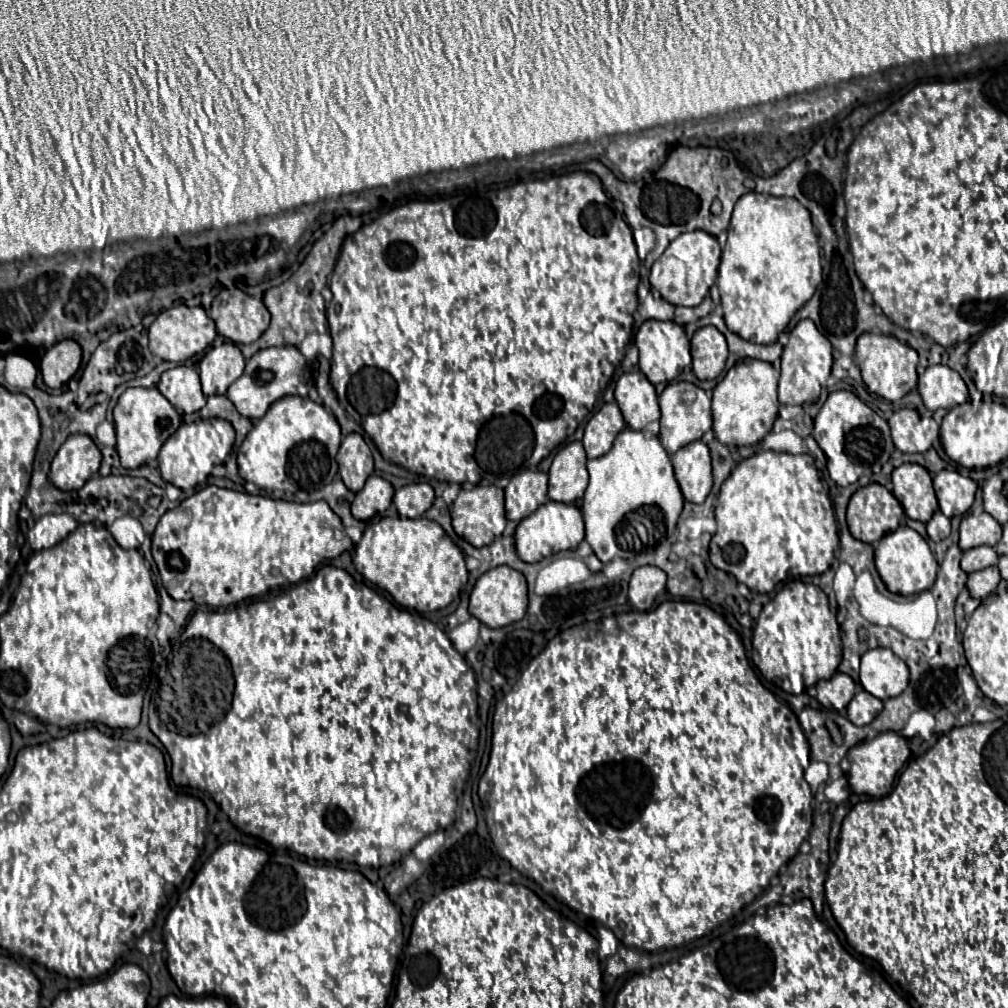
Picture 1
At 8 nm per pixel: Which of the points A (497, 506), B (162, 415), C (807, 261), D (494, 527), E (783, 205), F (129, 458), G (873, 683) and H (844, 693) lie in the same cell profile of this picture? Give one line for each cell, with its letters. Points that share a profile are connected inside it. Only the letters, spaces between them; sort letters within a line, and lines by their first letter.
A D
B F
C E
G
H

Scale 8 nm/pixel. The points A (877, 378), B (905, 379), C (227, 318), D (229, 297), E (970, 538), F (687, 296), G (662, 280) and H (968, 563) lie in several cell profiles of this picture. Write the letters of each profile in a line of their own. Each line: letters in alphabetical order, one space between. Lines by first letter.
A B
C D
E
F G
H

